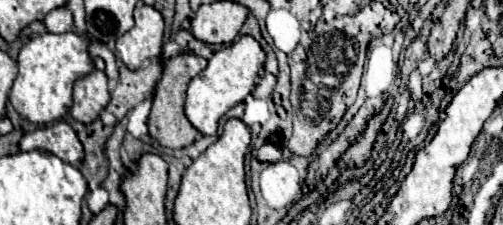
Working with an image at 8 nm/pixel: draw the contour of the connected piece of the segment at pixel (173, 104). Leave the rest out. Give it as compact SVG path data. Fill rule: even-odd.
M184 53L184 55L178 55L174 59L166 61L162 77L160 77L154 97L152 97L152 111L148 117L150 137L156 139L160 145L170 147L170 149L182 149L182 147L188 147L196 139L198 131L190 125L190 121L184 115L184 97L186 97L186 87L188 87L190 79L194 75L198 75L206 67L206 63L208 61L204 57L198 57L194 53Z

